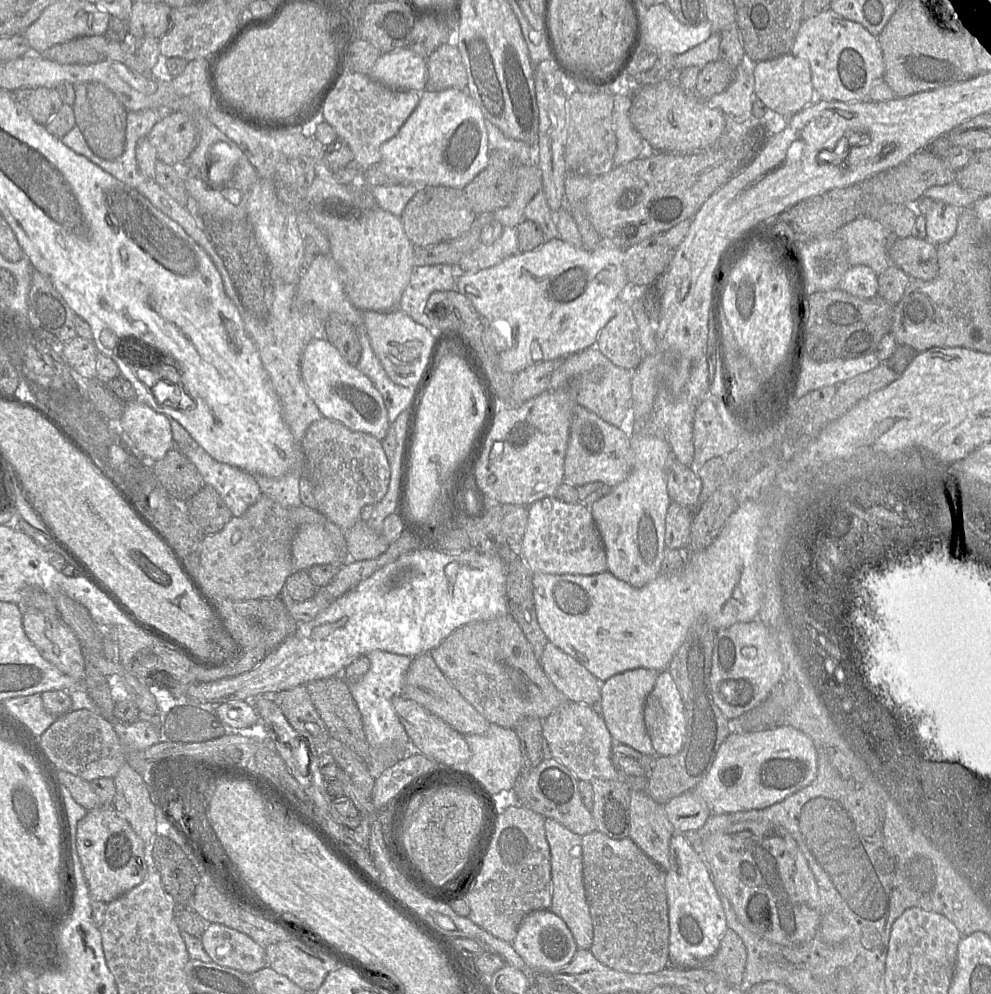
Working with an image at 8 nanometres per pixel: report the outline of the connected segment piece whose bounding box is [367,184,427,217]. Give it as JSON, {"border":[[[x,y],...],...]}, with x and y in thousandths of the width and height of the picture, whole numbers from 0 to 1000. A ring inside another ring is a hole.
{"border":[[[395,185],[370,188],[379,204],[386,211],[405,218],[410,206],[418,196],[431,186]]]}

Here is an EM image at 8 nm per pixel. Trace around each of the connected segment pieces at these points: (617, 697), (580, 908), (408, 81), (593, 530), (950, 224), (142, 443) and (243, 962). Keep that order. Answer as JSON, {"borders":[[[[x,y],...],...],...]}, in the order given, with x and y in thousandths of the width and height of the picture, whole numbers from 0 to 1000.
{"borders":[[[[643,672],[605,686],[607,721],[620,747],[634,749],[653,761],[664,761],[650,727],[651,705],[660,692],[664,678],[664,675],[658,673]]],[[[556,823],[550,825],[550,836],[556,861],[557,907],[554,914],[571,929],[583,955],[595,955],[599,938],[588,884],[587,841]]],[[[413,48],[384,53],[371,76],[395,90],[426,93],[431,85],[430,59]]],[[[550,500],[533,509],[533,526],[523,555],[539,577],[599,578],[613,574],[610,551],[595,512],[588,506],[571,507],[560,500]]],[[[943,202],[934,214],[934,233],[937,243],[949,246],[957,243],[965,234],[969,211],[953,203]]],[[[141,403],[125,404],[121,422],[116,425],[119,435],[134,454],[149,465],[163,462],[177,450],[172,422]]],[[[212,929],[203,942],[213,966],[249,980],[269,972],[267,954],[250,941],[222,929]]]]}

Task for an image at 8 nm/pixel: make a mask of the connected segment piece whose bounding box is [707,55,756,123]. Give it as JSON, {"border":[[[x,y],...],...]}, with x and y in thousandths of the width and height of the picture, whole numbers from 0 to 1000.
{"border":[[[752,58],[743,68],[739,84],[728,94],[715,99],[714,105],[726,110],[733,119],[749,124],[758,119],[759,96],[761,95],[760,70],[763,62]]]}

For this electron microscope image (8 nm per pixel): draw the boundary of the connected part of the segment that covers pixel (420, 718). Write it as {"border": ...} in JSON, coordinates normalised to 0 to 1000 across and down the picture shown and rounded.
{"border":[[[406,699],[399,700],[396,703],[396,709],[415,745],[415,752],[419,756],[440,765],[445,770],[470,774],[470,768],[475,761],[475,756],[468,739],[427,710]]]}

